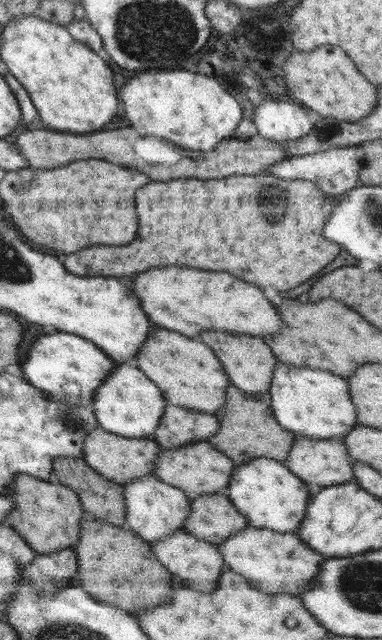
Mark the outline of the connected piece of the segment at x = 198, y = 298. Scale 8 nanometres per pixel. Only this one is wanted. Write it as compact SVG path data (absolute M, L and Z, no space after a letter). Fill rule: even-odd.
M162 268L140 274L124 284L139 299L143 311L157 326L174 330L181 335L197 338L207 330L232 334L269 336L278 334L286 324L276 308L264 298L262 290L254 284L242 282L226 272L190 270L190 268Z

